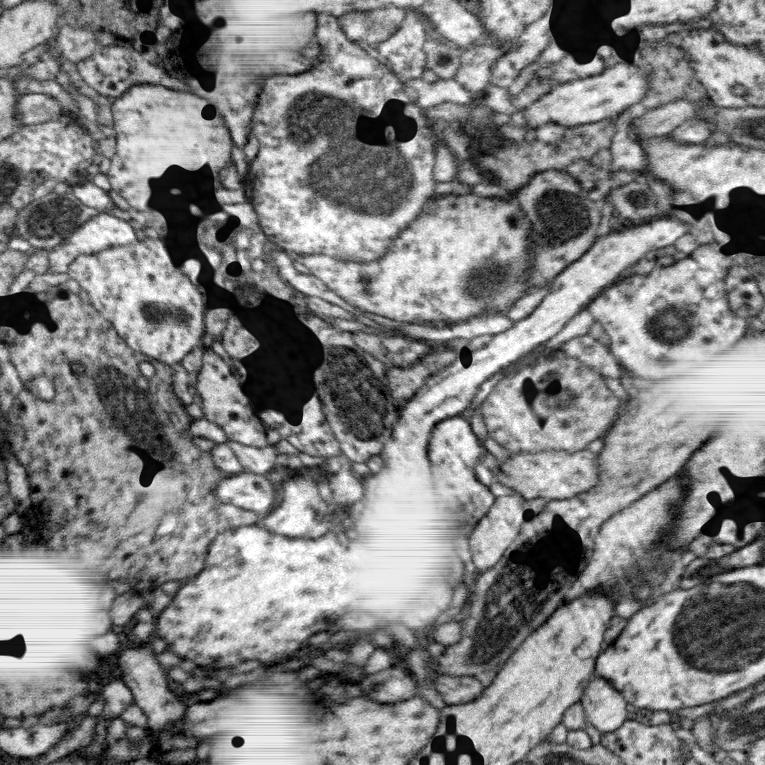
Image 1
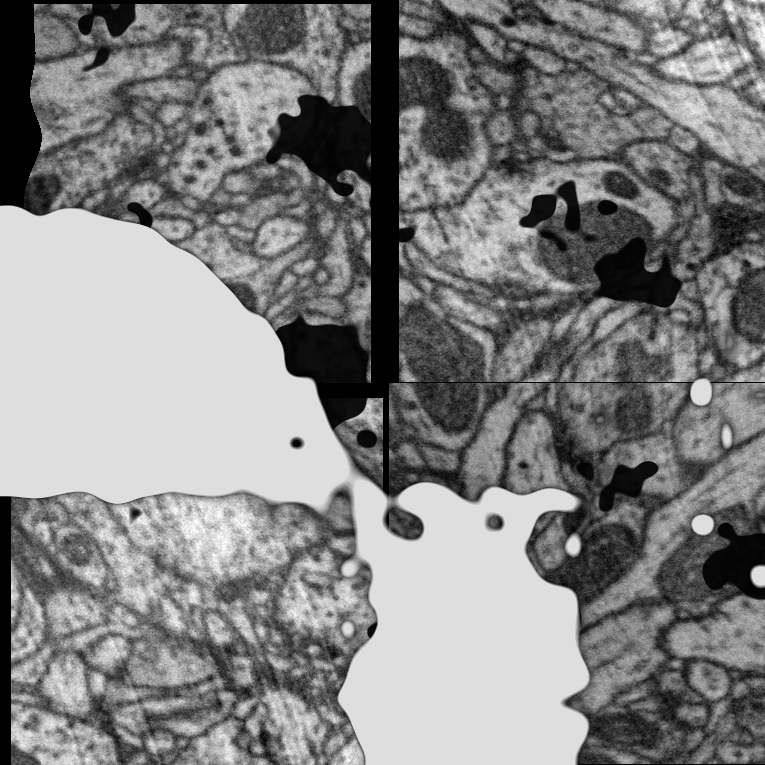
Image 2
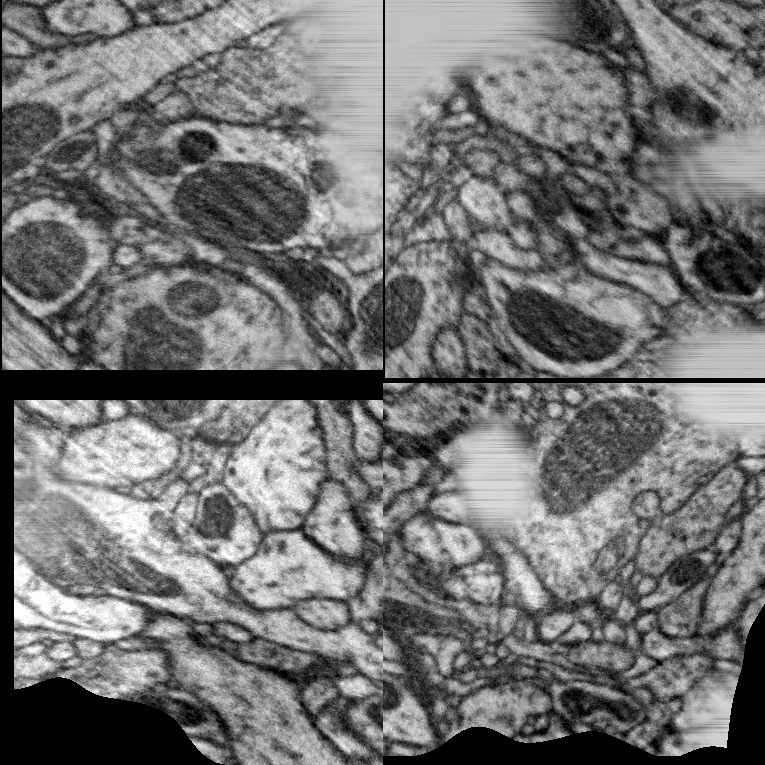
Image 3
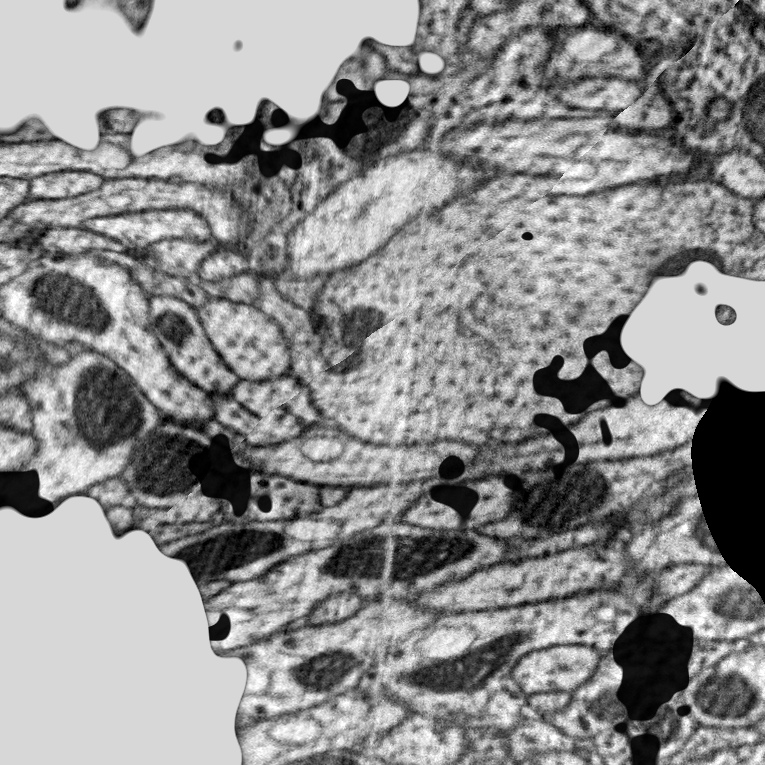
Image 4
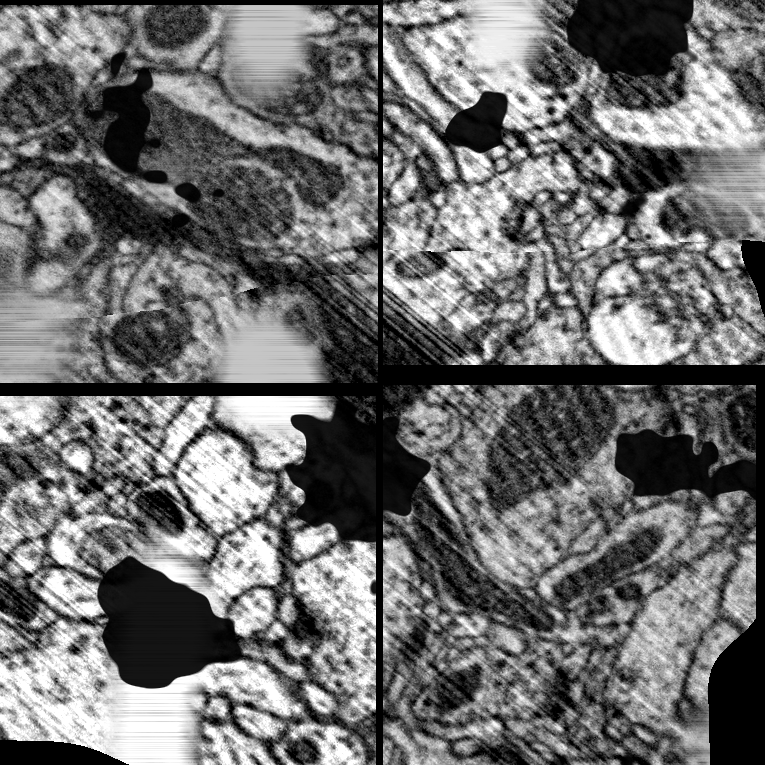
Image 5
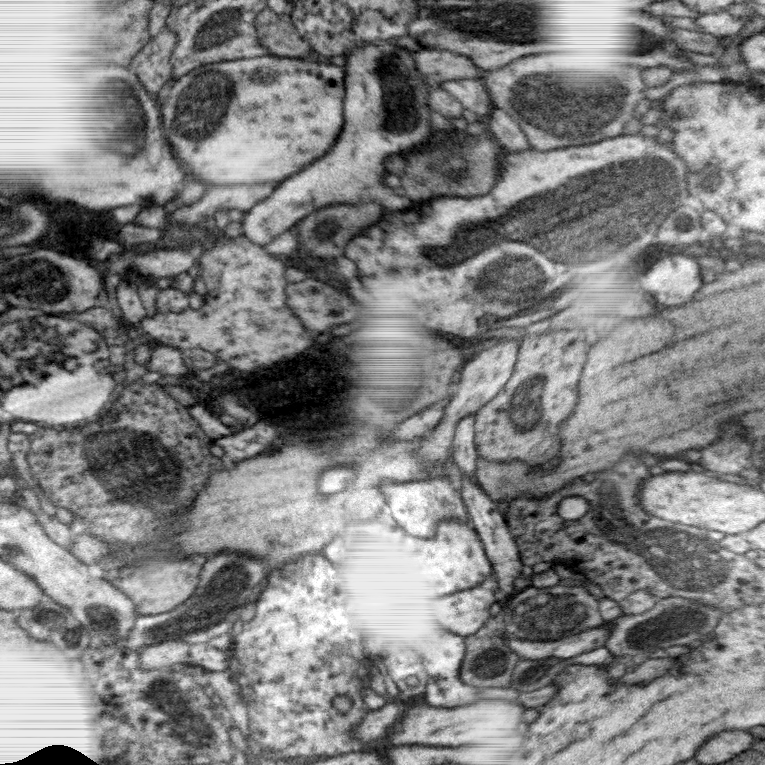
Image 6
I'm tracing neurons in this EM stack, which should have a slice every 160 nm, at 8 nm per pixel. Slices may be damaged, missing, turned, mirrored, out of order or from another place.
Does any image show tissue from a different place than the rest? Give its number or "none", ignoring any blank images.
4

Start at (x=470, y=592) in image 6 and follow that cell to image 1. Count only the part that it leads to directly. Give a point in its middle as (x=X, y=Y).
(x=489, y=541)

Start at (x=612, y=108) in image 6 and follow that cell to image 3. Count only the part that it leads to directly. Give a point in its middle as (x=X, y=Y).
(x=178, y=4)

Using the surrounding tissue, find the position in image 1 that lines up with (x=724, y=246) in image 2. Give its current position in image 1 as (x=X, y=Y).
(x=619, y=272)

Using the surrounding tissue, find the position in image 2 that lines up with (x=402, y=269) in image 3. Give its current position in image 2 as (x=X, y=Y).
(x=406, y=293)

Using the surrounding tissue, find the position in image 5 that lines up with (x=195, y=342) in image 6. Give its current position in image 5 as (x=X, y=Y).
(x=504, y=274)

